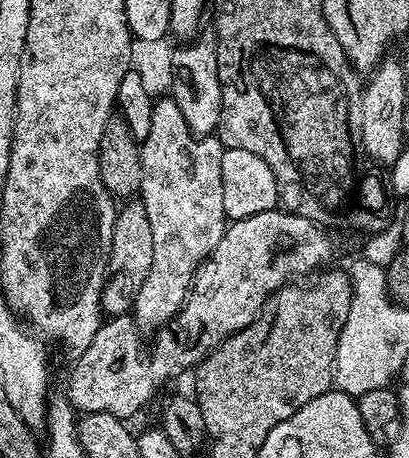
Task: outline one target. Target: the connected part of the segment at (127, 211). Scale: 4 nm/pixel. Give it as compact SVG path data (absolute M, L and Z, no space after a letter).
M133 199L116 212L108 277L102 293L102 307L108 316L124 315L132 310L133 299L136 300L142 294L145 278L152 265L153 229L150 228L142 200Z

